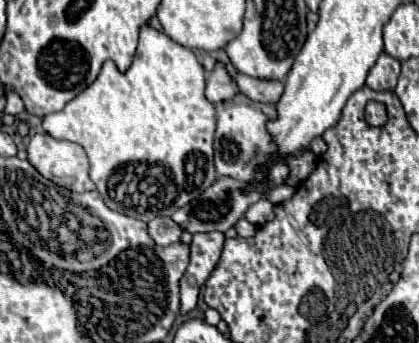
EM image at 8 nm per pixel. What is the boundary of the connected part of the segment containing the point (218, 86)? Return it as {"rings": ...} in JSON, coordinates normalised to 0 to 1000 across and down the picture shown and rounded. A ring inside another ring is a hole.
{"rings":[[[516,178],[511,201],[496,213],[496,230],[492,230],[492,289],[506,300],[525,300],[535,289],[554,289],[563,265],[568,265],[568,248],[544,219],[539,190]]]}

